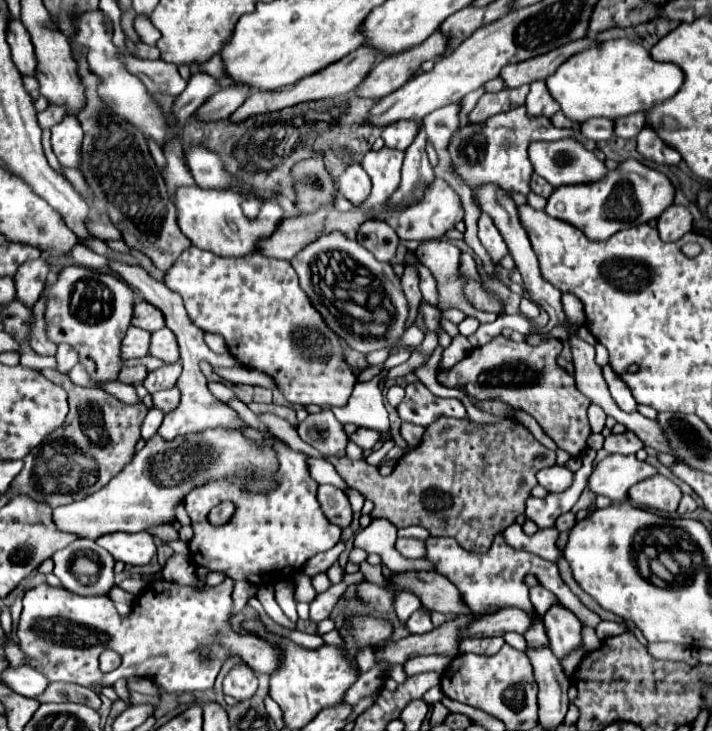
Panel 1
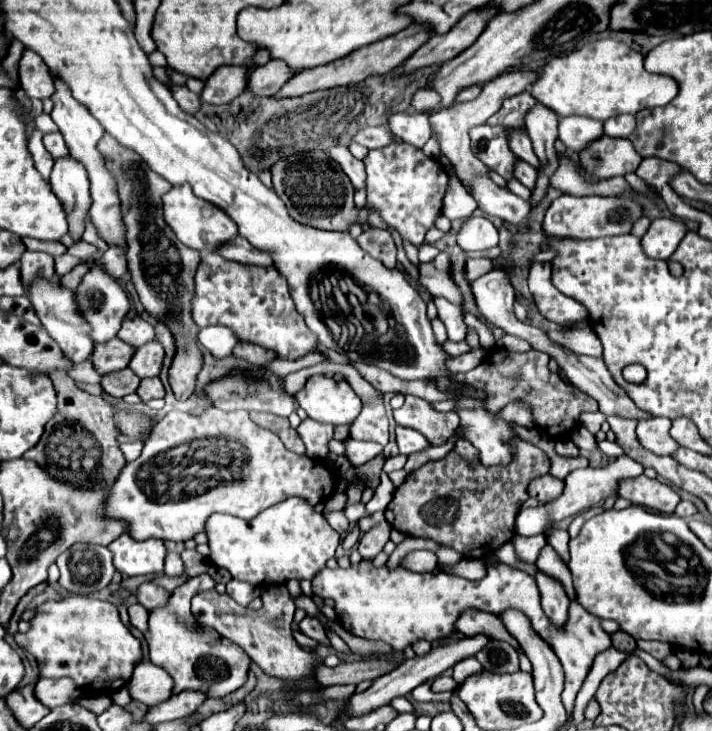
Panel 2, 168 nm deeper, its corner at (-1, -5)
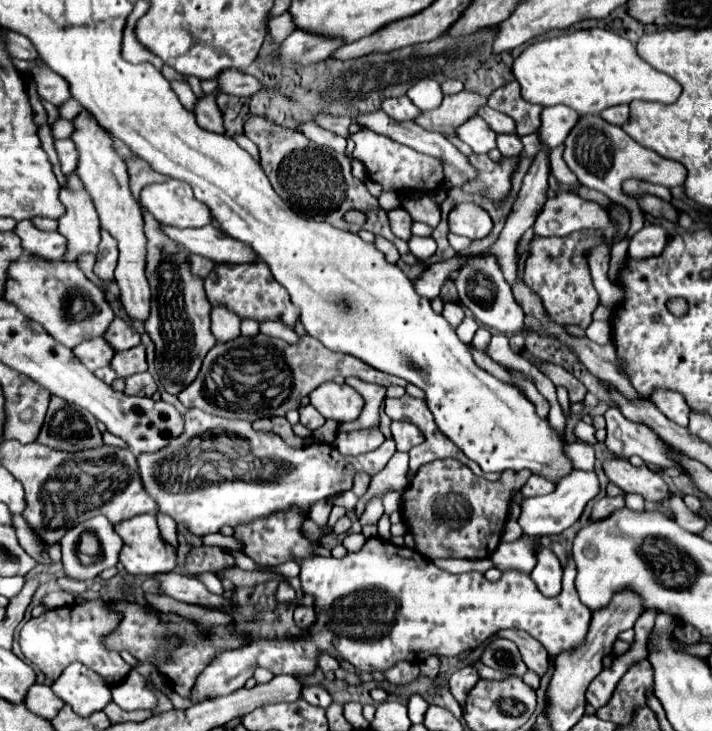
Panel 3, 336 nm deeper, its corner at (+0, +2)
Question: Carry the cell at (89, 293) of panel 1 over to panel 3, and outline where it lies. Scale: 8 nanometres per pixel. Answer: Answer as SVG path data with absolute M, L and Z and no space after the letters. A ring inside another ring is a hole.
M101 228L101 244L99 244L99 254L97 254L97 264L95 264L95 274L111 280L113 272L117 266L117 244L115 240Z

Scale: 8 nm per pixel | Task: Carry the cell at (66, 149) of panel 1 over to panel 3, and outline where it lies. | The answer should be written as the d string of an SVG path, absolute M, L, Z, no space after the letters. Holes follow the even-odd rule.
M75 174L67 176L67 188L61 190L59 200L66 212L58 220L57 228L67 239L67 252L63 260L75 262L81 254L97 254L99 216Z

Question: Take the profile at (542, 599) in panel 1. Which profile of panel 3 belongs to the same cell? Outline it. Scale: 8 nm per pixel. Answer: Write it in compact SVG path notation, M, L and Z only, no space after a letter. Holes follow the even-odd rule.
M371 538L359 552L351 552L345 558L305 558L297 560L301 572L301 588L303 594L313 596L313 606L317 612L315 624L301 636L295 638L275 638L275 640L255 640L241 650L225 652L211 664L203 676L199 676L195 684L195 692L191 692L193 702L201 702L205 698L227 696L245 686L249 678L253 678L255 668L267 668L273 676L289 674L293 678L313 676L317 670L317 656L329 654L333 658L343 658L355 666L359 674L367 672L385 672L393 668L399 660L407 662L423 662L427 656L459 656L467 650L479 648L485 640L493 638L499 630L519 628L529 632L535 640L539 640L551 656L573 648L587 634L587 624L591 622L591 610L581 604L575 590L575 562L571 560L565 566L563 574L563 590L555 598L543 596L531 576L523 572L503 572L499 582L489 582L481 572L465 572L465 574L449 574L439 570L431 560L421 556L417 550L407 546L395 546L383 538Z

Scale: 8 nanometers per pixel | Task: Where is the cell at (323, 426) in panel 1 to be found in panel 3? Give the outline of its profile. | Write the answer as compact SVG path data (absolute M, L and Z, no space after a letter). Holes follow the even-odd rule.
M311 404L307 406L299 406L299 416L301 416L301 424L307 426L309 430L317 430L319 426L323 426L325 418L317 412L317 408L313 408Z

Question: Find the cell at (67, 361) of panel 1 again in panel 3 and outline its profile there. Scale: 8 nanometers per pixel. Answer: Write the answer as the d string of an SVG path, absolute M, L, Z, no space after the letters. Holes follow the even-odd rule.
M21 256L7 270L7 282L3 290L3 298L15 304L29 320L41 322L41 326L51 334L57 342L67 348L75 348L87 338L103 336L107 326L113 322L115 314L107 302L105 292L95 286L75 262L53 262L39 256ZM75 288L75 320L69 316L69 306L73 300Z

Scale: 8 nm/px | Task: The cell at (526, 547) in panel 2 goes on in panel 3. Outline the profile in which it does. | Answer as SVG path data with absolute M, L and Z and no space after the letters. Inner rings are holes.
M521 536L517 542L499 544L499 548L491 556L493 566L501 572L517 570L517 572L529 574L535 568L535 550L533 550L535 540L537 538Z

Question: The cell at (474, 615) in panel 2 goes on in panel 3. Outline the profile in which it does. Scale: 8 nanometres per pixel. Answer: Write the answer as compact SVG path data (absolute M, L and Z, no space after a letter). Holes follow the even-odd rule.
M503 630L503 632L499 632L499 636L513 640L519 646L519 652L521 652L527 668L533 670L539 678L545 676L545 672L549 668L549 654L533 636L529 636L523 630Z

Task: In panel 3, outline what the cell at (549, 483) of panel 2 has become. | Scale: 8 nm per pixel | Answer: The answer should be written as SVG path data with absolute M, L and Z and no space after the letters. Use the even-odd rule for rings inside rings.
M531 476L527 480L527 484L521 488L521 494L525 498L529 498L529 496L543 496L543 494L551 494L553 488L555 488L555 484L551 484L549 480L543 480L541 476Z

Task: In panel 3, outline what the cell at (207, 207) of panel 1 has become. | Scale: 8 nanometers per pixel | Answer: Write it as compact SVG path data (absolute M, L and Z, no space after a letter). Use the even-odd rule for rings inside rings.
M167 180L163 184L149 184L139 194L141 206L153 214L155 220L179 228L193 228L211 222L209 208L195 200L191 186L179 180Z

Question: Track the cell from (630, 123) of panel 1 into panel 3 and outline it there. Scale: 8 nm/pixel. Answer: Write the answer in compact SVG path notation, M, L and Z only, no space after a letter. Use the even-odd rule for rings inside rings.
M627 104L611 106L611 108L603 110L603 112L601 112L601 116L603 116L607 122L615 124L615 126L623 126L623 124L627 122L627 118L629 118L629 106L627 106Z

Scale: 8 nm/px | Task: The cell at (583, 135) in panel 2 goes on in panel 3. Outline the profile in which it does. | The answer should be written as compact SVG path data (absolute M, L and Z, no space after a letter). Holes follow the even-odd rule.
M549 106L541 112L541 128L539 128L539 142L547 150L555 150L567 138L571 124L579 120L579 114L567 106Z

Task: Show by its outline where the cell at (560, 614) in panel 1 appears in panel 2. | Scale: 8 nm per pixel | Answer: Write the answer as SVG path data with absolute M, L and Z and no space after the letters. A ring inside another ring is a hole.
M538 571L538 575L536 575L536 583L542 593L542 609L544 609L546 617L552 621L552 625L564 627L564 623L568 621L570 599L568 599L562 583L554 577L548 577L542 571Z

